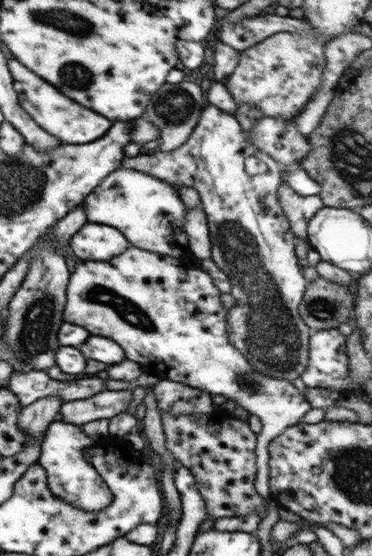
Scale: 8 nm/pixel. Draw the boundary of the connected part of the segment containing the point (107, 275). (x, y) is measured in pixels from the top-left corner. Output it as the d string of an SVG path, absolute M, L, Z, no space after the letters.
M129 246L123 253L107 261L82 260L73 267L66 285L66 300L62 311L62 321L79 325L99 337L107 337L123 347L125 359L145 367L145 373L159 375L161 380L169 380L191 388L221 395L227 402L233 401L241 409L258 417L262 429L256 435L254 449L256 476L253 487L255 493L265 500L271 500L268 488L268 444L287 427L298 424L309 411L305 401L291 380L273 379L263 376L249 358L241 354L227 341L226 311L220 302L220 291L211 278L194 263L179 258L157 255Z

